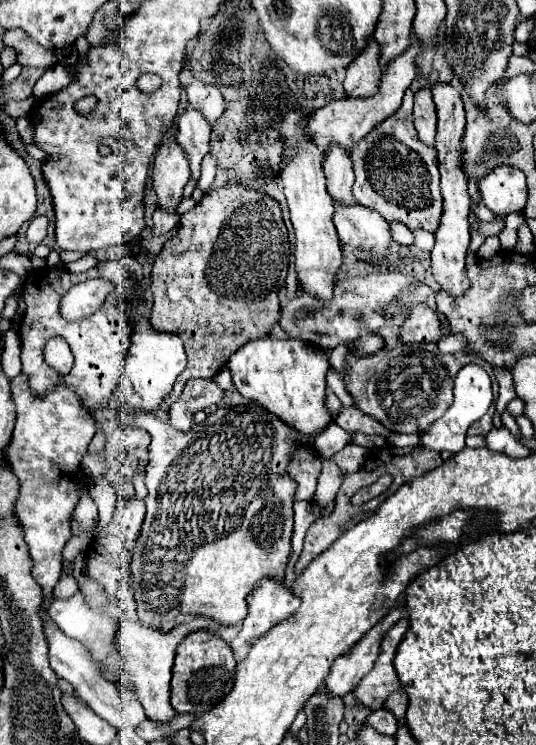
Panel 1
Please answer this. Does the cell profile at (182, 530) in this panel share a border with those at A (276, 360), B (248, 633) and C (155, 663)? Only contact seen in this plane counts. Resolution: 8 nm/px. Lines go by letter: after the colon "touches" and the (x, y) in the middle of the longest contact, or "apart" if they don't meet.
A: touches (279, 421)
B: touches (252, 589)
C: touches (210, 619)

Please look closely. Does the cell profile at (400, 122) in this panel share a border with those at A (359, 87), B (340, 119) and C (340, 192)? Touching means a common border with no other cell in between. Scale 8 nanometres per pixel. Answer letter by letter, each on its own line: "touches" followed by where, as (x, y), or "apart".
A: apart
B: touches (383, 120)
C: touches (354, 177)

